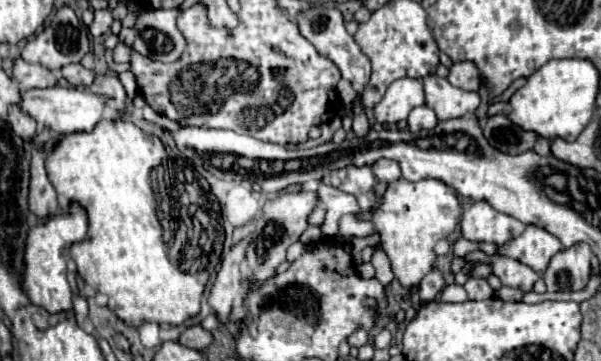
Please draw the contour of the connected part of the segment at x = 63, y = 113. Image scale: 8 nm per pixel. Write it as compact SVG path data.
M53 86L51 90L23 90L21 92L21 110L25 114L31 114L39 124L51 126L51 130L59 130L59 134L71 134L71 132L89 132L95 128L95 124L101 120L101 108L105 104L103 96L83 92L79 88L63 88Z

